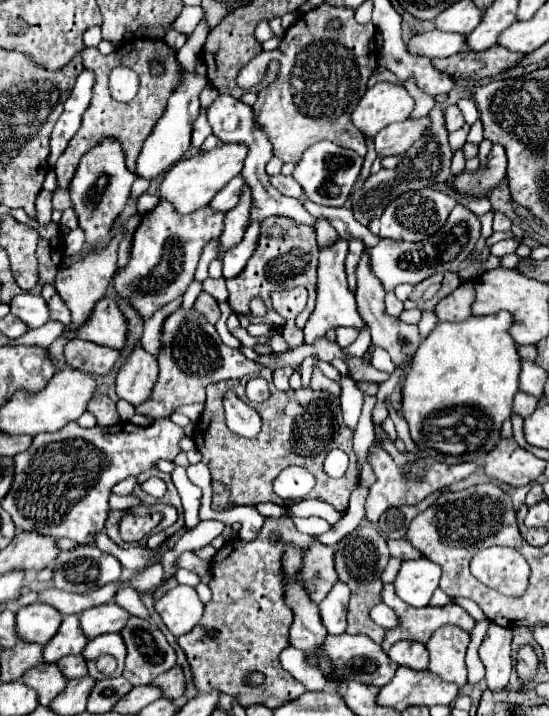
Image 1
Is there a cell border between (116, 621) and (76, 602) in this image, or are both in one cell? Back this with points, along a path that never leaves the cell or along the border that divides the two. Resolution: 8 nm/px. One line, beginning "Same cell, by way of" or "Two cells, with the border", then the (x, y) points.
Two cells, with the border (78, 616), (80, 613), (83, 613), (86, 609), (91, 609), (92, 607), (97, 607), (98, 605), (105, 605), (106, 603), (114, 602)

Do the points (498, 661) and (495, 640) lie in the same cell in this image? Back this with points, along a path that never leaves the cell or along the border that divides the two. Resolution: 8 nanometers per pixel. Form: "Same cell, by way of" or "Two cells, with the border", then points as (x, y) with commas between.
Same cell, by way of (495, 651)

